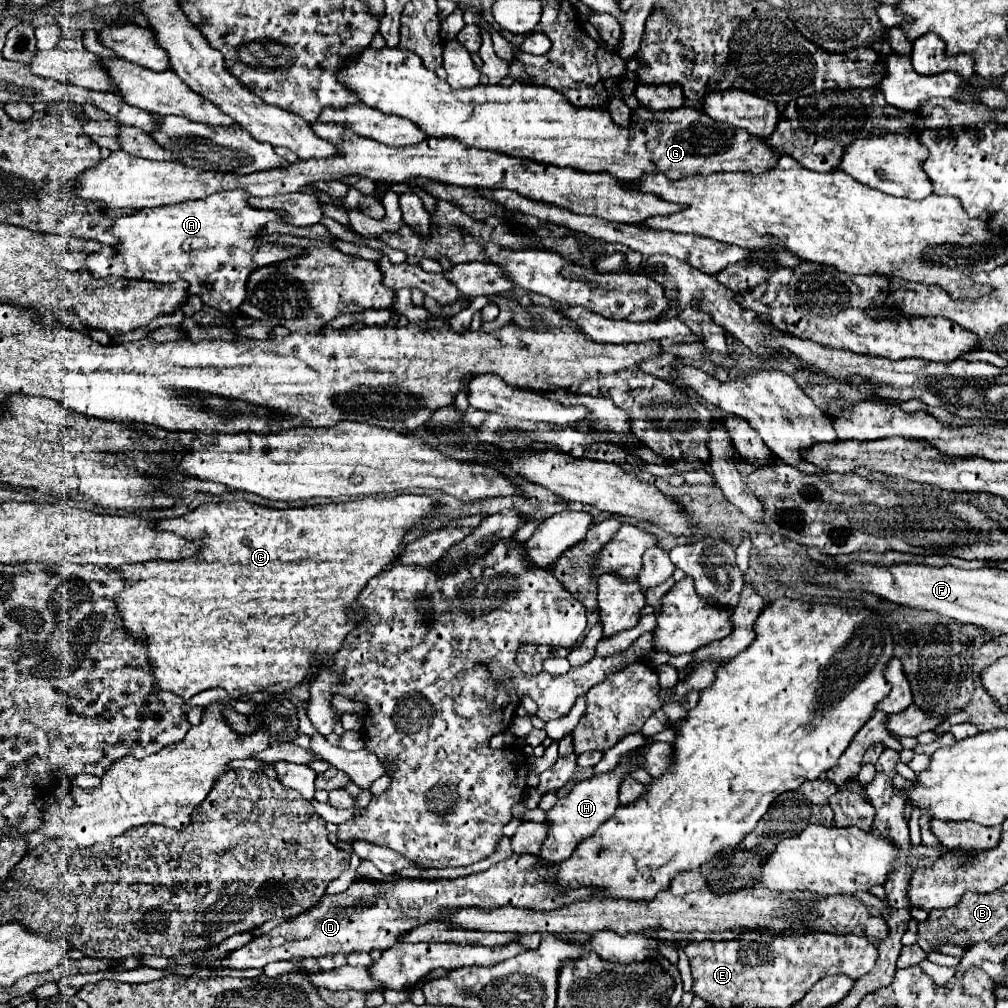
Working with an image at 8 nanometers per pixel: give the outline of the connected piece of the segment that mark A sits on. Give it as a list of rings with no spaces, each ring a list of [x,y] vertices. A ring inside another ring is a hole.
[[[234,189],[214,193],[198,201],[186,201],[118,217],[114,219],[112,227],[112,235],[120,239],[116,245],[116,259],[115,255],[106,257],[100,253],[90,254],[86,258],[88,271],[94,278],[115,276],[156,283],[170,283],[182,277],[190,283],[190,295],[198,295],[204,305],[230,315],[242,305],[246,297],[246,281],[252,271],[302,253],[298,247],[260,241],[268,225],[268,211],[250,207],[248,199],[250,195],[246,195],[246,191]],[[124,267],[128,268],[128,275],[122,275]]]

